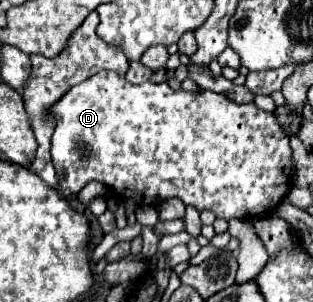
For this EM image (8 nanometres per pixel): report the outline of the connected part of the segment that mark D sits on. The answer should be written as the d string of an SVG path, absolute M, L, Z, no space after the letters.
M98 72L90 78L86 78L84 82L76 84L72 90L68 90L60 102L54 104L54 114L56 114L56 130L54 130L54 138L52 138L52 162L56 164L56 170L64 174L64 180L60 182L60 188L70 190L70 194L78 194L80 188L90 182L90 180L98 180L110 188L114 188L114 192L118 192L120 198L134 198L140 206L144 204L154 204L154 200L168 200L178 196L184 204L196 206L198 210L212 210L218 218L230 220L230 218L244 218L244 216L262 216L272 212L280 200L286 196L288 192L288 184L290 184L290 172L292 172L292 150L290 150L290 140L284 136L282 128L278 126L274 114L260 110L254 102L250 104L236 104L232 100L228 100L224 94L216 94L210 90L202 90L198 94L186 92L186 90L178 90L174 92L168 82L162 84L154 84L154 82L144 82L138 86L132 86L126 82L124 76L120 76L118 72Z

